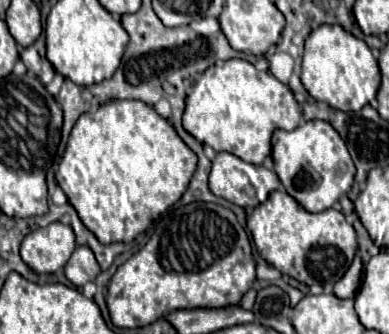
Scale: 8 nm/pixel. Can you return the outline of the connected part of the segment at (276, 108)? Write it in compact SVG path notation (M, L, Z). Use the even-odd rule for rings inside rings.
M226 60L222 64L216 64L208 68L202 78L192 86L188 98L186 98L186 110L184 110L184 130L192 134L198 142L212 146L216 152L230 152L244 162L250 164L262 164L266 156L270 156L270 138L274 130L294 130L303 120L301 107L296 100L292 90L274 80L270 72L258 72L250 62L246 60Z

